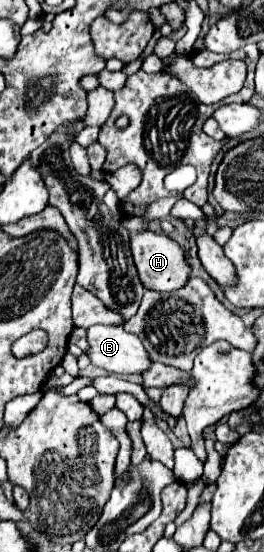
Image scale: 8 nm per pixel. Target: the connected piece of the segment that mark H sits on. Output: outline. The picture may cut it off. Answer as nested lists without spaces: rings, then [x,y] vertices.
[[[150,230],[136,232],[130,236],[130,248],[132,248],[132,258],[134,258],[134,264],[138,268],[144,288],[172,292],[186,284],[190,276],[190,266],[184,262],[184,250],[166,234],[156,234]]]

